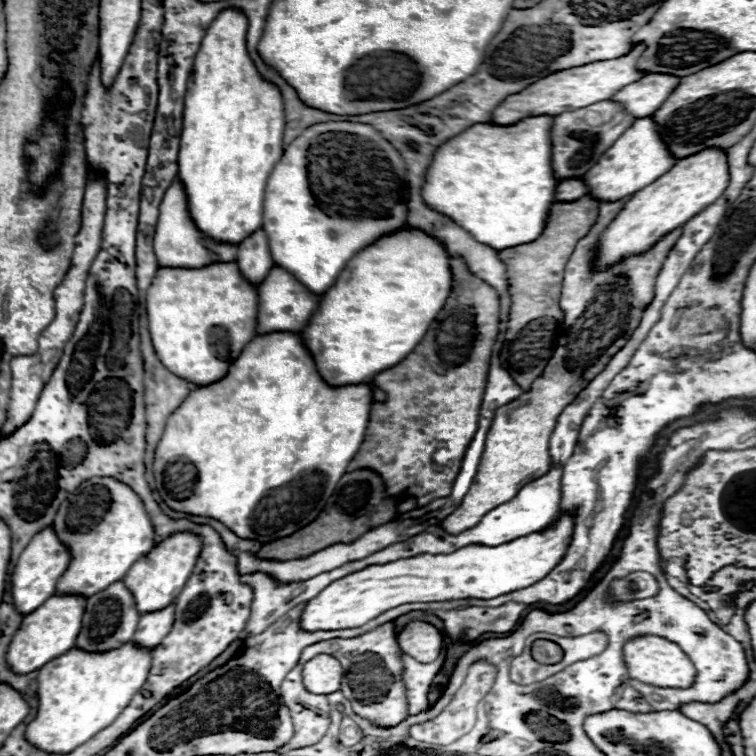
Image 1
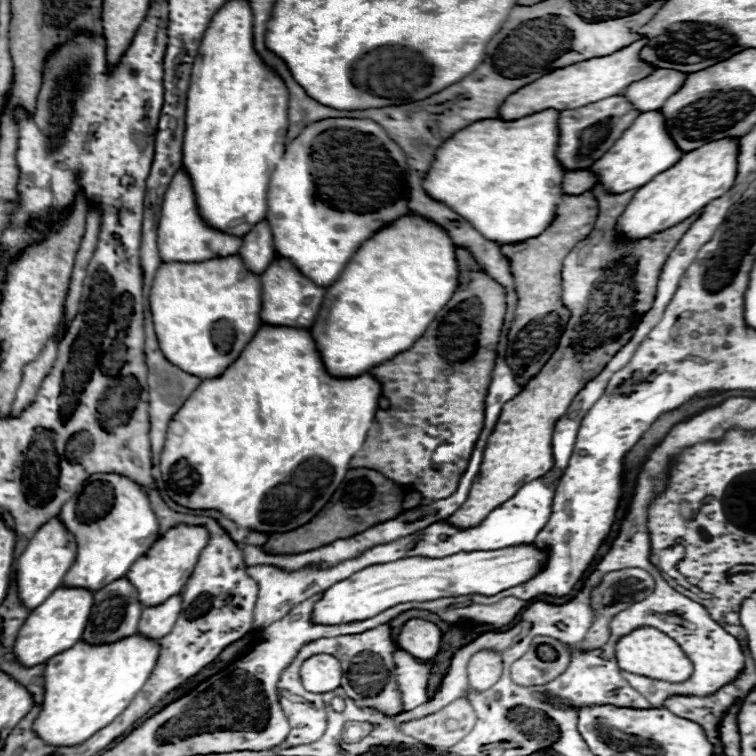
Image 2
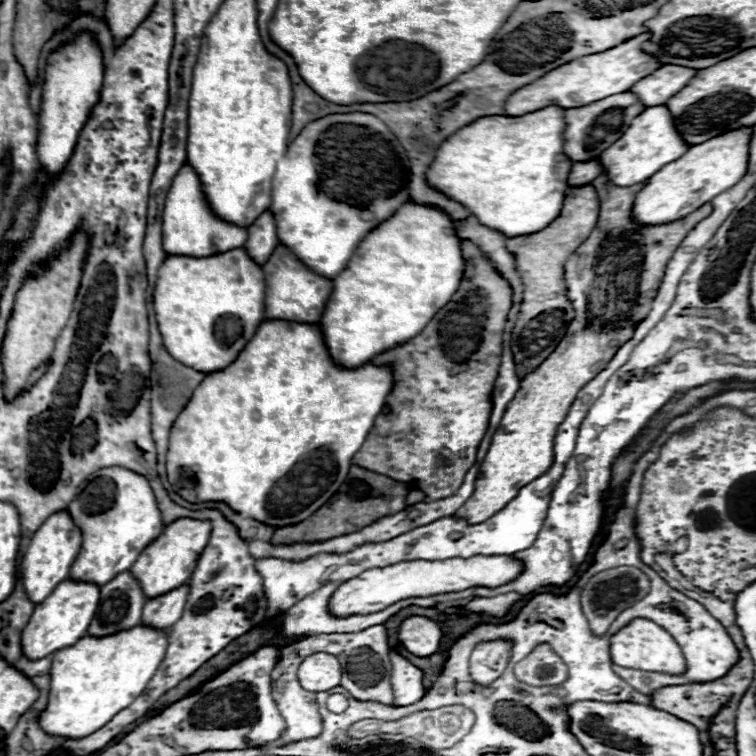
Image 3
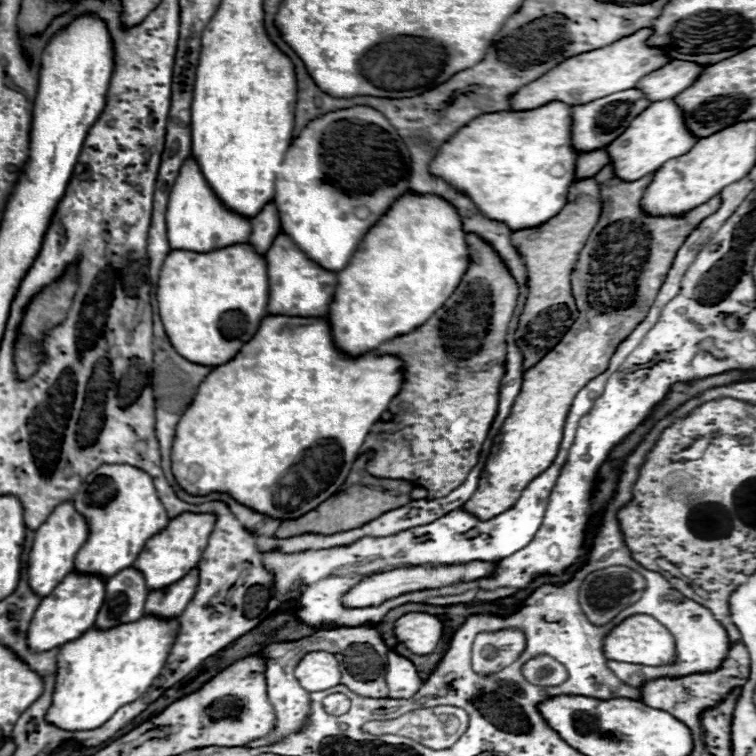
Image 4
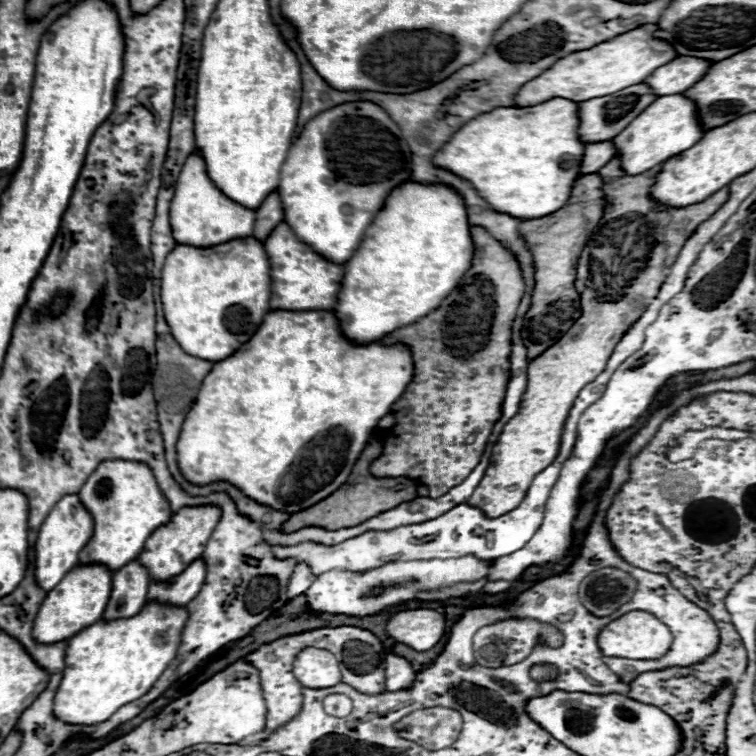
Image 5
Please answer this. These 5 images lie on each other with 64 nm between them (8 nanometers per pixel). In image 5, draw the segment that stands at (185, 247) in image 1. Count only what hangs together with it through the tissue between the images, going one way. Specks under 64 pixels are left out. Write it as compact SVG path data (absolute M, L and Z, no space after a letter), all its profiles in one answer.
M196 148L188 156L188 160L178 176L176 196L174 196L172 208L170 208L170 220L172 220L172 234L176 236L178 244L214 246L214 244L222 244L232 238L250 236L254 230L256 210L240 206L238 202L230 200L216 188L216 184L208 178L206 162L204 162L200 150Z

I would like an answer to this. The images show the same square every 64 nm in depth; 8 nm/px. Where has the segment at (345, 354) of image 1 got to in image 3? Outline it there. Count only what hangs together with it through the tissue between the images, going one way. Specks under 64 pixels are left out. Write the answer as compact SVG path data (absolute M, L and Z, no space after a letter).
M416 202L402 204L394 216L380 222L356 248L348 268L334 278L334 290L328 298L328 308L320 320L326 346L332 358L344 366L360 366L372 356L404 342L420 332L428 320L452 298L460 286L464 272L464 256L460 250L462 240L456 238L456 228L448 214L436 206L422 206Z

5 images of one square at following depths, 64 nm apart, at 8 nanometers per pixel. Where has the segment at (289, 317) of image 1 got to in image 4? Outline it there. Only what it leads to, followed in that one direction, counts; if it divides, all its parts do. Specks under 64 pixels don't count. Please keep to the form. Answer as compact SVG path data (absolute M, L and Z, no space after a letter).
M278 232L272 246L266 252L268 264L268 314L286 314L286 316L324 316L330 310L330 302L336 292L336 272L318 266L310 260L286 232Z

